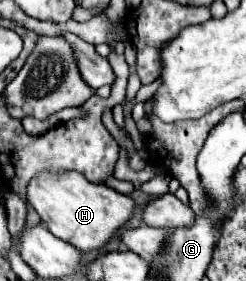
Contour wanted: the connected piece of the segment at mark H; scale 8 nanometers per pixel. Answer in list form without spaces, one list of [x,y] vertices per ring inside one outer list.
[[[38,173],[26,191],[28,205],[38,213],[40,223],[58,239],[80,251],[102,249],[114,231],[124,227],[134,213],[134,201],[104,183],[90,183],[82,173]]]

